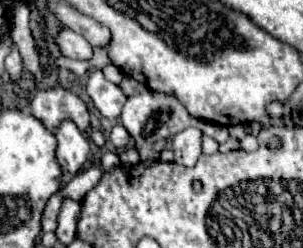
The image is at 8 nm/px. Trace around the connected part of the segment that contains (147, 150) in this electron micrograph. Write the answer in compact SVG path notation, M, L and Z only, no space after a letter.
M143 90L131 98L127 98L125 106L123 106L123 114L121 114L121 122L123 126L127 128L127 132L131 134L131 138L135 140L135 146L139 150L139 156L141 156L141 162L143 164L151 164L151 162L157 162L159 160L159 154L153 150L153 144L157 140L163 140L167 136L173 136L189 126L197 126L201 128L207 136L215 138L219 144L223 144L229 134L227 134L227 126L219 126L219 124L213 124L213 122L205 122L205 120L197 120L193 118L177 100L173 100L171 96L167 94L159 94L159 92L151 92L151 90Z

